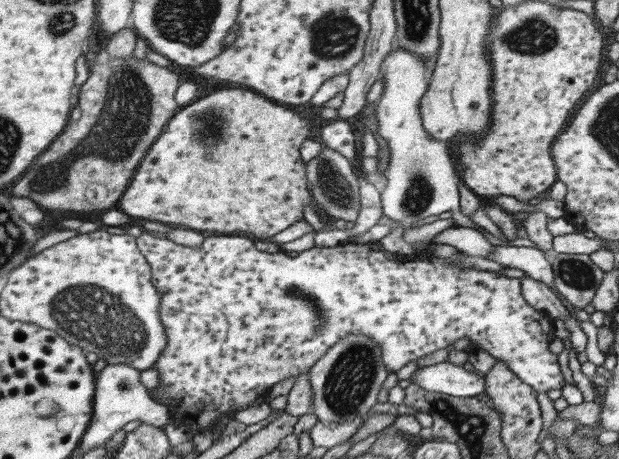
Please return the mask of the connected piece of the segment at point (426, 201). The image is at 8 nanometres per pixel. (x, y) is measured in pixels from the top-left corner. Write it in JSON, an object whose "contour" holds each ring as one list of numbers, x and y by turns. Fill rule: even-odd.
{"contour":[[395,45,382,63,382,77,385,87,379,102,375,105,377,119,377,133,387,141,391,150,389,164,387,164,387,185,380,193,382,215,393,221,403,223,405,227,417,225,421,219,431,215,441,215,451,211,458,226,475,228,493,246,508,246,504,242,489,234,486,229,475,224,473,220,462,213,460,209,460,189,458,188,455,161,446,142,433,140,421,123,421,96,427,91,433,66,424,59,405,51]]}

